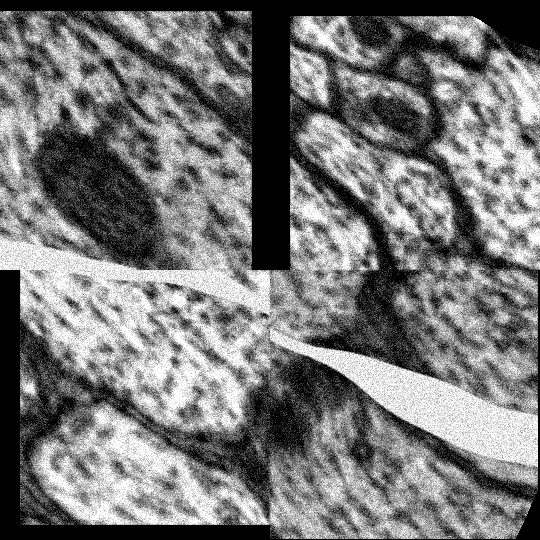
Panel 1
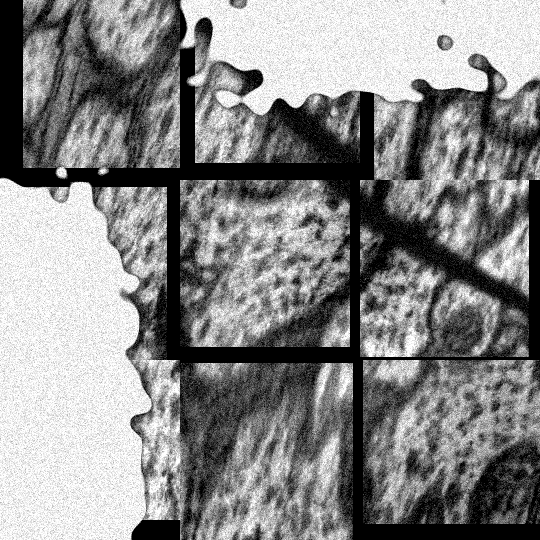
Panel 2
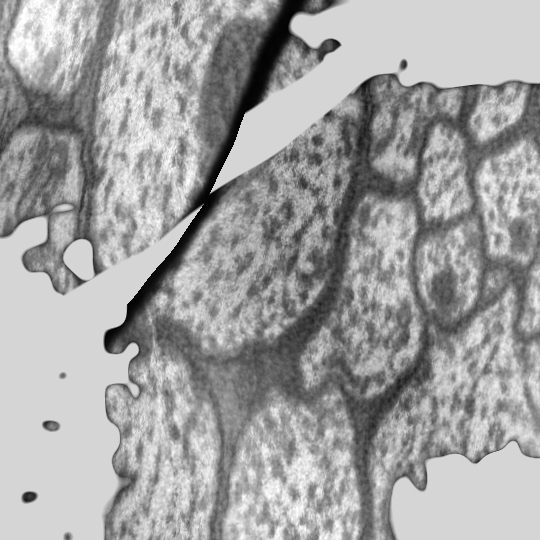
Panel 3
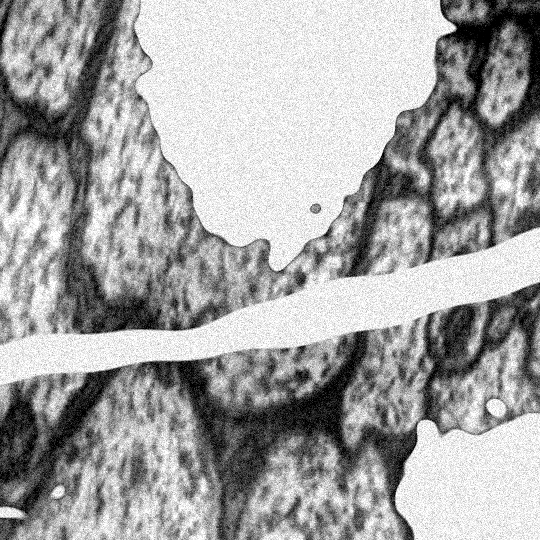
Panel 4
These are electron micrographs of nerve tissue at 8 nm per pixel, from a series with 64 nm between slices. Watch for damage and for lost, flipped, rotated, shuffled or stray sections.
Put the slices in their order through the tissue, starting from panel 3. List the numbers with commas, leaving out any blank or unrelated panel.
3, 1, 4, 2

